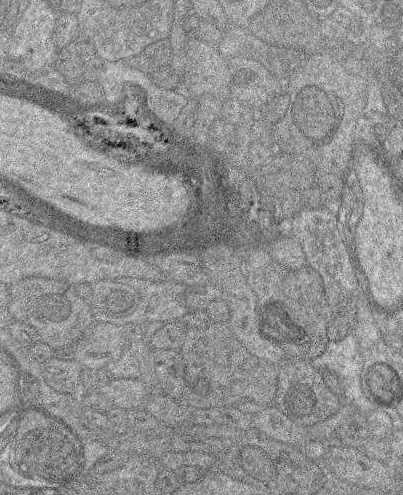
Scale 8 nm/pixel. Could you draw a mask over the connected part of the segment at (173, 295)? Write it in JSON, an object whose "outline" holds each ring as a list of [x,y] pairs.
{"outline":[[[117,277],[113,281],[131,286],[140,294],[136,310],[126,316],[112,316],[93,309],[93,322],[102,321],[123,327],[127,323],[145,324],[151,321],[180,321],[189,312],[185,305],[187,285],[164,278],[150,281],[135,277]]]}

